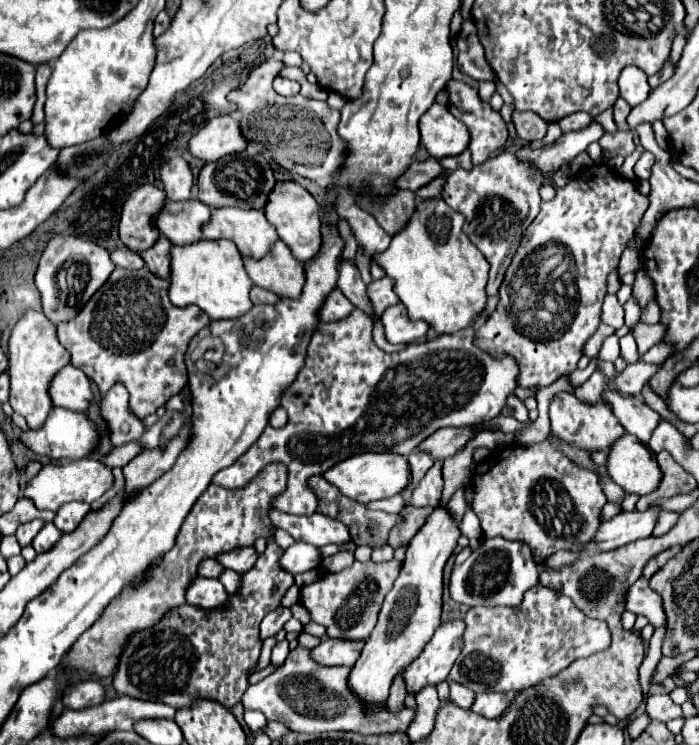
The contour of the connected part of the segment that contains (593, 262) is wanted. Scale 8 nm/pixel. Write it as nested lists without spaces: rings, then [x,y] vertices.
[[[594,164],[556,190],[550,202],[540,204],[540,212],[528,226],[524,240],[500,286],[500,302],[490,318],[476,326],[474,346],[500,360],[510,356],[518,364],[518,386],[534,392],[554,384],[558,378],[576,370],[584,344],[600,326],[600,308],[608,292],[608,274],[618,266],[636,224],[640,222],[648,198],[636,190],[636,184],[612,172],[606,164]]]

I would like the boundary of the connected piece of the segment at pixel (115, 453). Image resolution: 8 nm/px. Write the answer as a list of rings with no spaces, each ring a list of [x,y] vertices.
[[[132,442],[132,444],[126,444],[124,448],[112,450],[108,456],[102,458],[102,462],[104,462],[104,466],[108,466],[108,468],[116,468],[116,466],[118,466],[118,468],[124,468],[138,452],[140,452],[138,442]]]

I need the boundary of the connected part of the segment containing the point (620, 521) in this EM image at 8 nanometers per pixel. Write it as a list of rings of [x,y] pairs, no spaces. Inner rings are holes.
[[[650,506],[644,512],[620,512],[618,516],[614,516],[612,520],[604,522],[600,526],[600,532],[596,534],[594,542],[588,546],[588,554],[598,554],[598,552],[606,552],[618,546],[624,546],[628,542],[646,538],[652,534],[658,518],[660,518],[662,508],[660,506]]]

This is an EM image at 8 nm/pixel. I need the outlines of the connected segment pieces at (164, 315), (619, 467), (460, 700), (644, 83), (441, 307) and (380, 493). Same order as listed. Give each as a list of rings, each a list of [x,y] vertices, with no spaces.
[[[116,268],[104,282],[104,286],[80,310],[80,316],[76,316],[76,320],[70,320],[68,324],[58,326],[58,340],[70,352],[70,364],[84,370],[102,396],[106,396],[114,384],[122,384],[130,394],[130,412],[136,418],[146,418],[154,414],[158,406],[164,406],[172,396],[176,396],[184,388],[184,384],[188,384],[184,352],[192,336],[196,336],[208,322],[210,318],[196,306],[172,306],[168,300],[168,280],[152,276],[148,268],[142,268],[138,272]]]
[[[624,434],[610,448],[606,460],[608,476],[624,488],[628,494],[654,492],[660,482],[660,468],[656,464],[656,454],[636,440],[636,436]]]
[[[450,682],[450,700],[452,700],[452,704],[468,710],[474,704],[474,698],[476,698],[476,694],[470,688],[464,688],[462,684]]]
[[[626,66],[618,78],[618,86],[620,86],[620,98],[624,98],[630,106],[644,102],[650,94],[648,76],[644,76],[642,68]]]
[[[416,200],[416,212],[402,228],[406,232],[404,236],[394,236],[392,244],[388,246],[386,252],[380,256],[374,256],[374,260],[386,270],[386,274],[396,282],[396,294],[400,296],[402,304],[408,308],[408,318],[410,320],[424,320],[430,324],[430,328],[438,334],[456,334],[464,328],[472,328],[476,322],[484,320],[484,310],[486,310],[486,282],[488,282],[488,270],[490,264],[476,250],[476,246],[468,240],[468,236],[462,232],[464,218],[458,212],[452,212],[444,204],[444,200]]]
[[[360,454],[360,456],[352,456],[340,464],[336,464],[336,468],[330,468],[328,472],[324,472],[324,478],[334,484],[344,496],[360,502],[360,504],[368,504],[374,500],[382,500],[382,498],[390,498],[396,494],[406,494],[410,488],[410,466],[408,460],[404,456],[396,456],[396,454]]]

